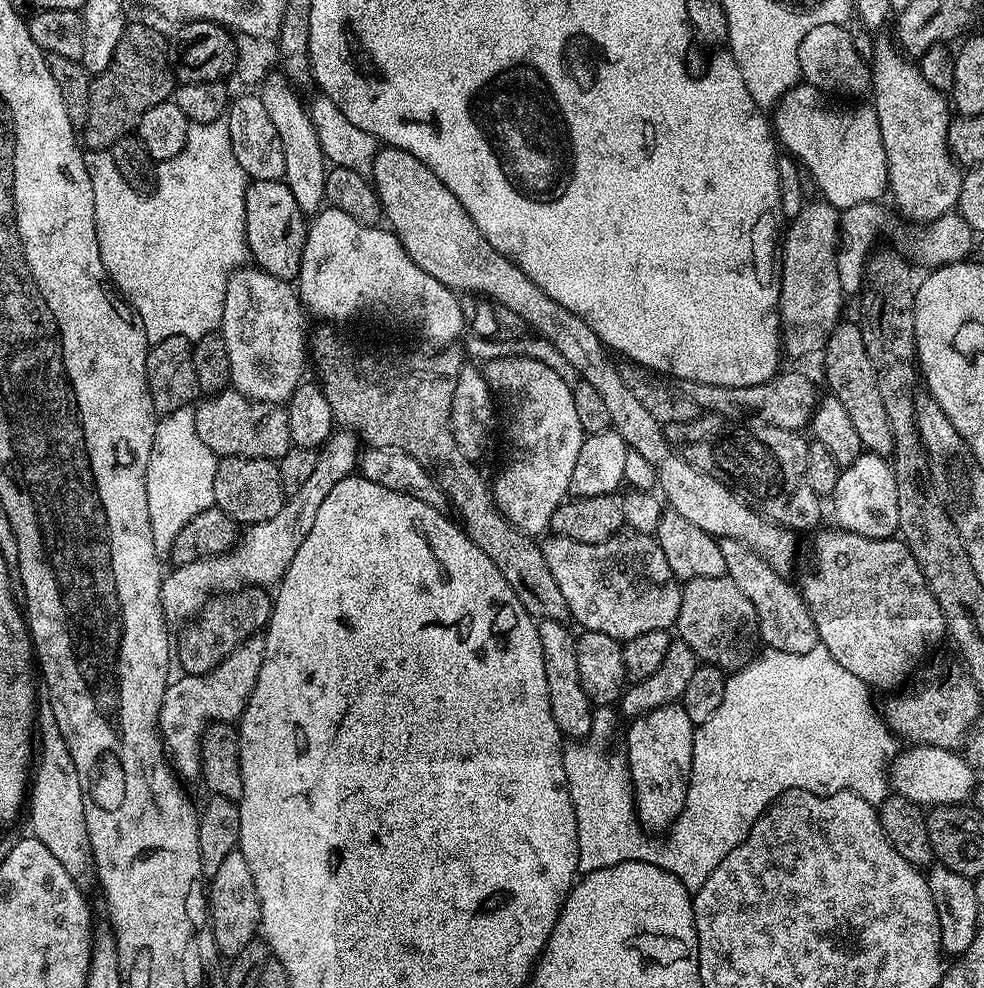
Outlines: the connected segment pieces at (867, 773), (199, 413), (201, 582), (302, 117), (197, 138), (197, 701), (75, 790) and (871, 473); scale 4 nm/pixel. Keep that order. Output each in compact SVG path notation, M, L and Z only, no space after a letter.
M817 646L806 654L790 654L786 650L769 647L765 647L763 651L764 653L761 656L759 653L755 658L749 660L744 667L735 669L727 677L726 694L722 694L722 703L719 704L718 710L714 710L714 714L710 714L710 718L706 718L706 722L699 724L695 729L696 732L691 733L692 773L688 779L686 802L684 808L680 811L679 818L671 824L663 835L649 834L642 827L636 810L636 793L632 790L632 775L628 769L628 754L621 745L620 748L616 745L617 709L612 706L600 706L593 711L592 725L588 735L569 743L564 749L564 769L568 779L567 786L570 790L570 798L578 822L578 873L583 874L594 870L602 870L606 866L618 866L618 862L630 862L631 860L650 862L654 866L674 874L678 878L678 882L682 882L682 886L686 886L686 890L694 894L698 890L702 890L702 886L706 886L706 878L710 878L710 874L714 874L714 869L722 863L722 858L726 858L726 854L730 854L730 850L734 850L734 846L738 846L747 838L754 826L754 822L758 822L760 815L768 809L768 805L777 800L783 792L788 792L791 788L802 788L805 792L813 792L819 796L833 796L836 792L853 792L862 798L866 798L866 802L877 806L890 795L888 767L892 757L898 751L898 740L892 729L889 728L887 719L881 713L880 716L876 713L876 708L872 705L873 693L868 685L862 682L862 678L854 678L854 674L850 674L850 670L846 670L846 666L836 662L834 654L830 654L830 650L826 650L823 646Z
M235 390L218 392L202 400L194 408L198 438L202 438L202 442L206 442L206 446L210 446L218 458L245 456L278 462L294 447L290 438L288 414L281 405L250 400Z
M333 431L332 437L320 445L316 452L314 471L310 473L308 481L293 496L285 499L282 510L278 510L274 518L251 525L245 531L248 532L245 536L243 533L239 543L223 556L206 556L203 560L173 567L171 569L173 572L169 576L167 573L160 582L160 597L165 617L172 622L185 621L189 614L198 612L217 589L236 590L241 586L272 586L279 582L286 574L290 562L294 562L298 546L306 542L306 534L310 534L310 526L314 526L314 518L326 494L330 494L330 490L334 490L334 486L338 486L342 478L357 471L358 453L361 448L362 444L356 432Z
M280 70L267 73L258 84L258 95L262 106L266 106L266 114L270 114L270 122L274 122L274 130L278 130L278 138L282 142L283 157L286 158L283 181L287 184L290 194L298 198L298 206L302 206L304 213L315 214L325 203L324 191L328 168L311 111L306 104L304 106L295 91L299 92Z
M221 118L205 124L189 123L186 146L182 146L182 150L178 154L174 154L174 158L161 160L157 163L156 182L151 194L141 194L125 182L122 174L118 174L118 166L114 166L111 151L85 151L84 165L90 174L90 186L94 186L94 218L98 234L98 250L102 254L104 269L108 271L109 281L114 285L117 293L131 304L133 312L139 316L142 326L146 330L149 345L162 342L162 338L181 336L195 342L204 336L213 335L222 322L228 282L232 279L233 272L245 267L250 260L248 239L246 238L246 190L250 183L250 177L244 173L242 166L238 166L238 158L234 154L234 146L230 142L227 119Z
M257 634L249 636L214 670L204 676L181 675L181 680L173 679L164 691L160 707L160 735L164 738L164 746L177 773L185 777L195 777L200 771L200 735L210 722L236 722L248 705L250 694L258 682L258 670L262 670L264 657L264 637Z
M46 702L41 703L36 709L36 723L34 728L38 733L38 759L35 761L34 775L30 780L30 808L32 804L31 835L36 836L38 842L42 842L42 846L46 846L46 850L50 850L50 854L54 854L54 858L58 858L58 862L62 862L62 866L66 869L66 874L70 874L70 878L74 878L76 884L79 884L85 890L91 889L91 884L95 885L97 883L96 863L94 862L94 854L90 846L90 834L86 830L86 810L82 806L82 786L78 783L78 766L74 766L74 758L70 758L70 749L66 746L66 738L62 738L62 730L58 730L58 721L54 718L54 710Z
M865 451L850 467L843 469L838 478L838 486L832 491L830 503L836 511L839 527L845 532L887 540L900 531L896 479L891 463L883 456Z

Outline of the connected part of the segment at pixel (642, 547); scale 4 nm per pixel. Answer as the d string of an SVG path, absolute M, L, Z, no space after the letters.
M621 530L606 542L587 544L574 542L574 538L548 534L543 537L542 547L546 566L550 566L550 574L554 574L554 582L558 582L562 598L566 598L568 615L581 624L581 629L610 634L610 638L623 642L633 640L638 634L662 632L675 625L682 584L670 570L670 562L666 562L666 554L662 554L662 546L656 541L655 535Z

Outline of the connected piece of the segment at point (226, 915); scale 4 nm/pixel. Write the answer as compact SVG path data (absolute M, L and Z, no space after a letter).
M240 851L226 854L222 866L218 866L216 873L210 877L206 891L216 948L221 957L237 956L250 941L257 939L261 931L260 899L254 886L254 874L250 874L250 866L246 866L246 858Z

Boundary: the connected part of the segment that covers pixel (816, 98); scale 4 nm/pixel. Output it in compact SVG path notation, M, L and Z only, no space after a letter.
M801 82L780 102L774 116L779 143L812 175L827 203L837 210L879 201L888 188L888 158L880 137L876 109L827 104L826 93Z

